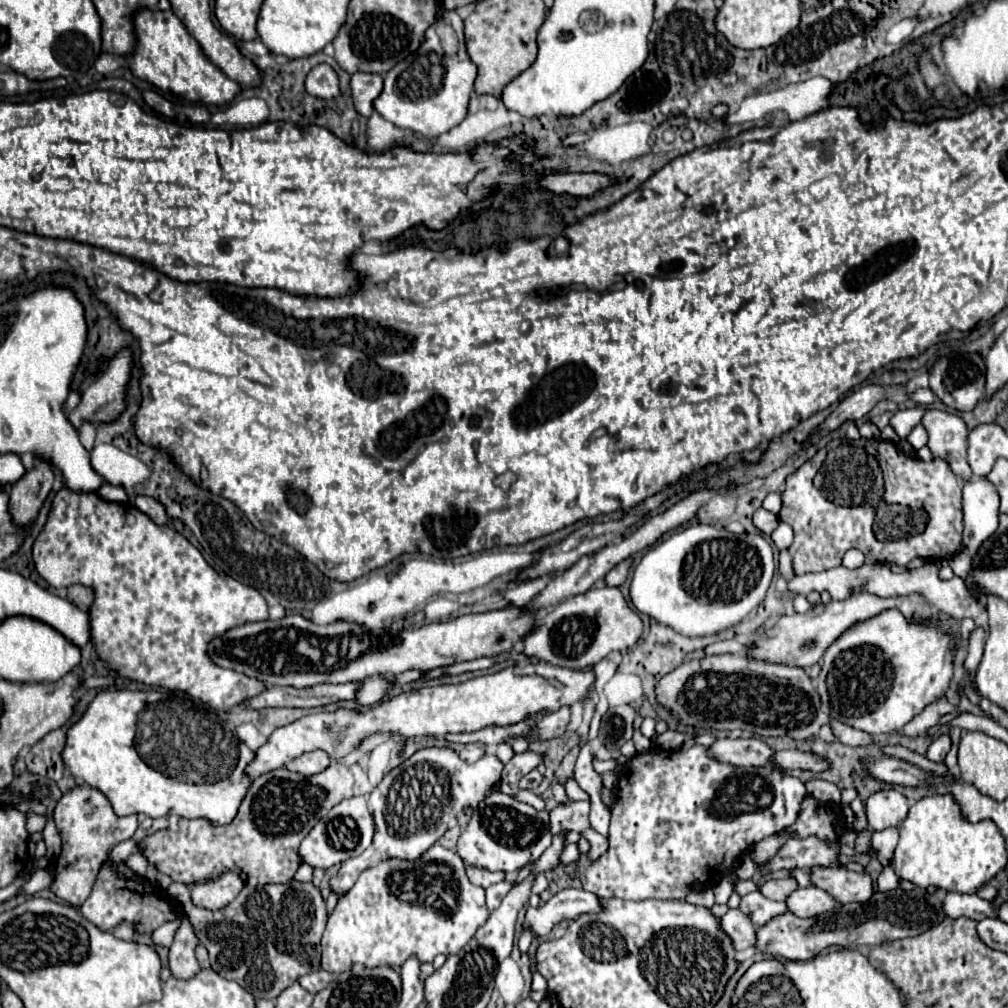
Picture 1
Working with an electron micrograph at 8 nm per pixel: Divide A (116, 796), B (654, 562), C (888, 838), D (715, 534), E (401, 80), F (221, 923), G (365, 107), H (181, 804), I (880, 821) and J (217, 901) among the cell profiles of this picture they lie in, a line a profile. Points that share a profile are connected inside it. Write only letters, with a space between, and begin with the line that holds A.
A H
B D
C
E
F
G
I
J

